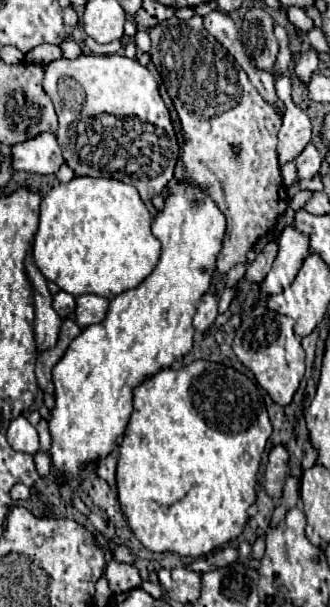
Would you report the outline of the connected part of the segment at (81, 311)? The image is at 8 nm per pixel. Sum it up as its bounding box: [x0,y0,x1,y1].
[75,294,109,328]

